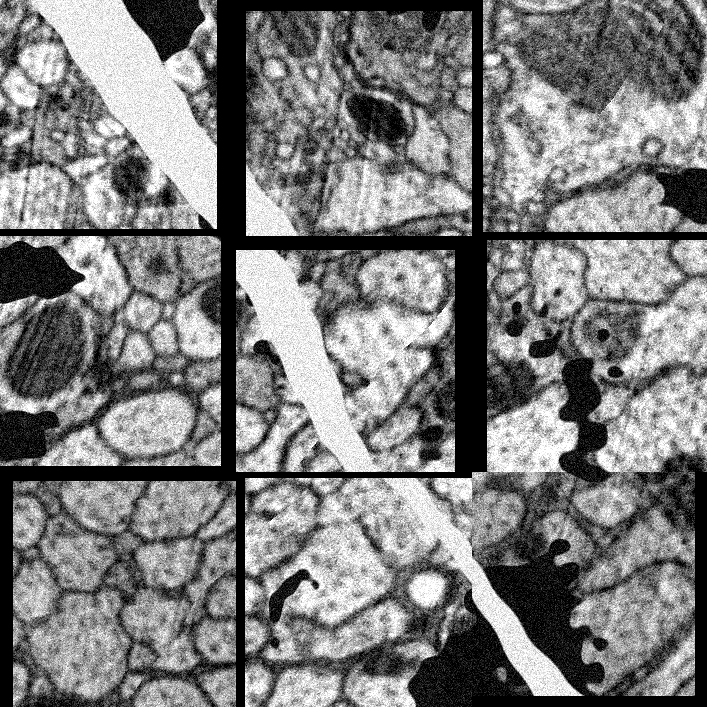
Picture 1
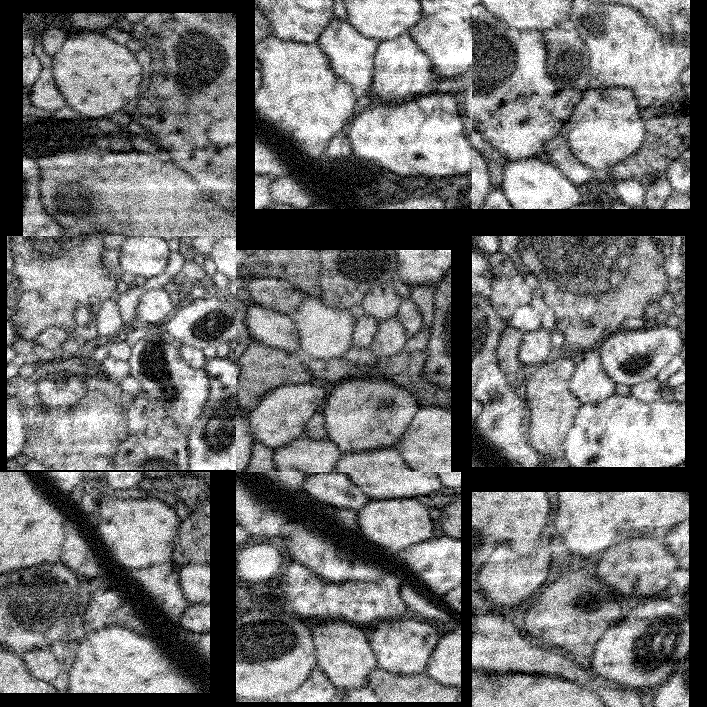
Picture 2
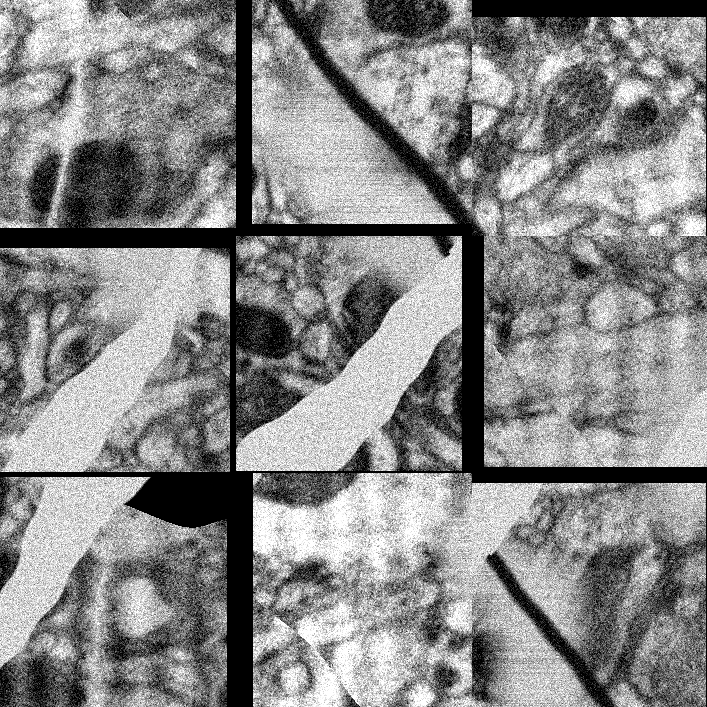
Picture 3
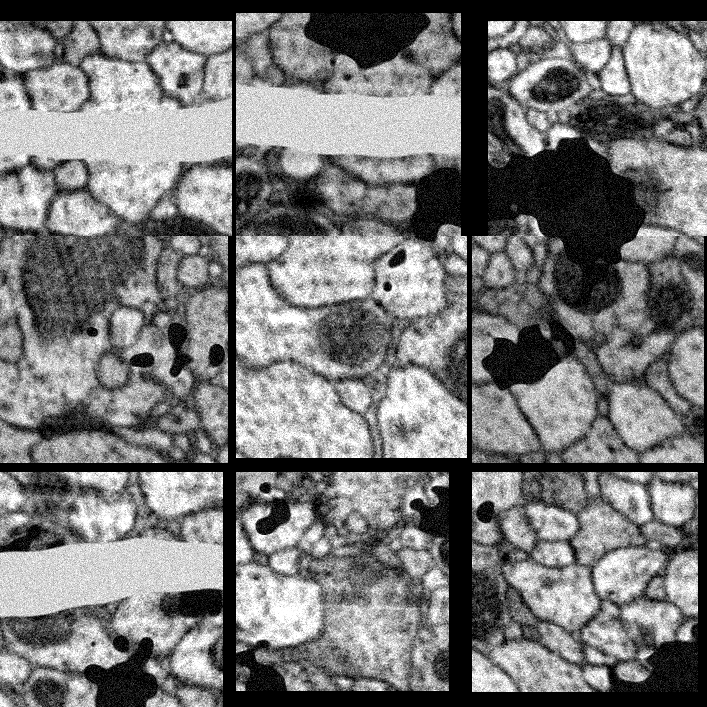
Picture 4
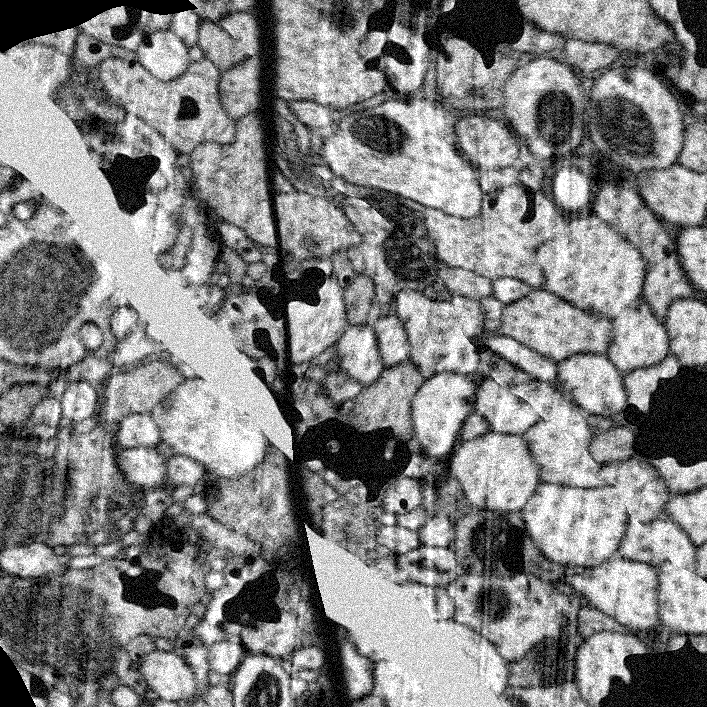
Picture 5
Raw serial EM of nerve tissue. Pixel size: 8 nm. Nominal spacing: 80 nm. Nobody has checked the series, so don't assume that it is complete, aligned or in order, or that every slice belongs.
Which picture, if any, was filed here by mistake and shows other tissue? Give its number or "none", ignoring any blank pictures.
3

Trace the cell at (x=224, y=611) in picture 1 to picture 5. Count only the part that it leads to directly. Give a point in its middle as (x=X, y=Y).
(x=640, y=340)

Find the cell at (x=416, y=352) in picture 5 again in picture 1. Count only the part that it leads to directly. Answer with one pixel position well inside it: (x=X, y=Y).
(x=381, y=388)

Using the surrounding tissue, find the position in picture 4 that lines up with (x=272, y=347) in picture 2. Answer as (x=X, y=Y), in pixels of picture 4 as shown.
(x=616, y=510)

